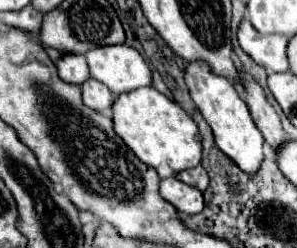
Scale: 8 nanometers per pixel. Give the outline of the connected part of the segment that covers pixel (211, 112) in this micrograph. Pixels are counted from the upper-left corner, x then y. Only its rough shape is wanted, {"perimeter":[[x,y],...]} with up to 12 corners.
{"perimeter":[[188,63],[186,85],[216,147],[244,173],[264,161],[264,137],[236,87]]}

